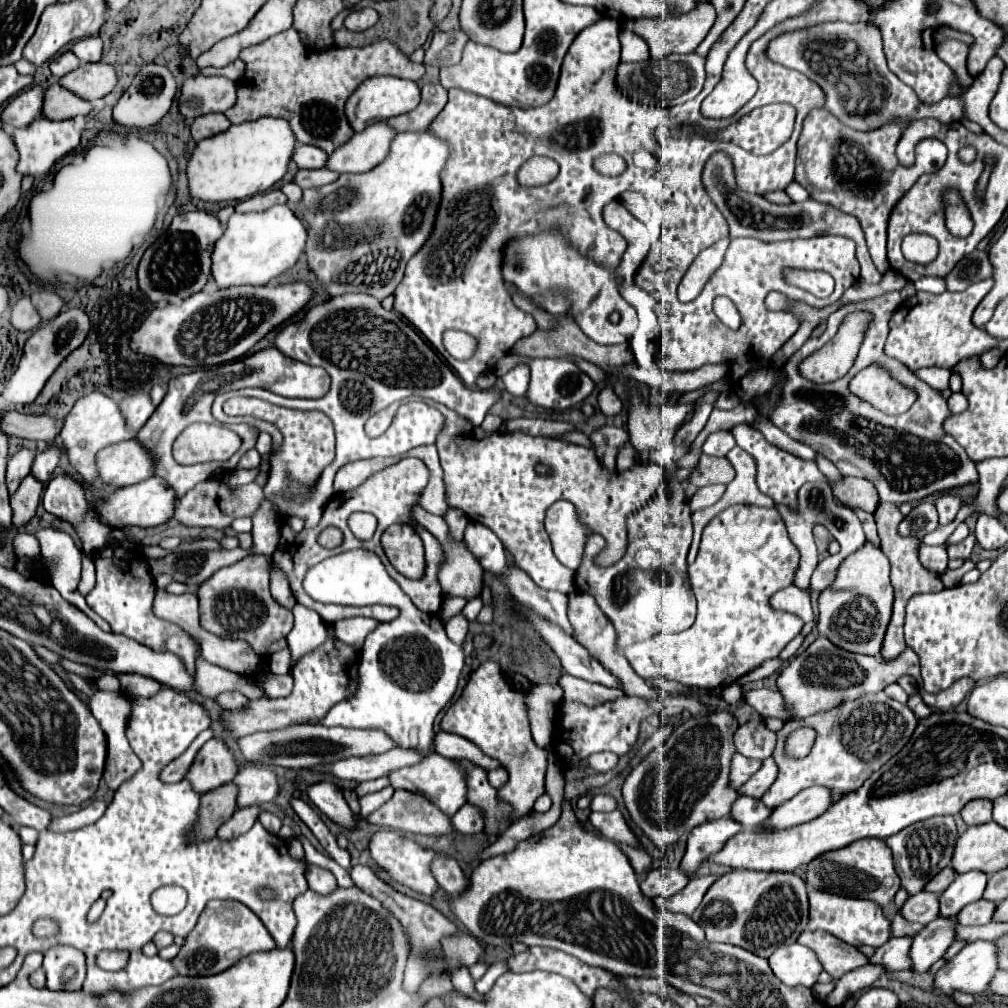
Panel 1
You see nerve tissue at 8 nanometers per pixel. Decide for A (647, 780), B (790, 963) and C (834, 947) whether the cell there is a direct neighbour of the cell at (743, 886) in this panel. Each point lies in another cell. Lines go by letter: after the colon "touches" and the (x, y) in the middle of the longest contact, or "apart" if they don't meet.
A: apart
B: touches (780, 946)
C: touches (800, 934)

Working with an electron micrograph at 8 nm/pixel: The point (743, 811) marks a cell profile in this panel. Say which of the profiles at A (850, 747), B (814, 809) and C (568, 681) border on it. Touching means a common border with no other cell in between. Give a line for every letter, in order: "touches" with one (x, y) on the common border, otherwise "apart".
A: touches (765, 804)
B: touches (765, 819)
C: apart

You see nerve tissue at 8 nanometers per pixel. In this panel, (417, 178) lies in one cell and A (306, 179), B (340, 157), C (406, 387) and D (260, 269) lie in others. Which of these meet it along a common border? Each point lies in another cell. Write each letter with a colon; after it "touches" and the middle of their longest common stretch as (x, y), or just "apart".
A: touches (321, 186)
B: touches (374, 166)
C: touches (358, 292)
D: touches (305, 241)

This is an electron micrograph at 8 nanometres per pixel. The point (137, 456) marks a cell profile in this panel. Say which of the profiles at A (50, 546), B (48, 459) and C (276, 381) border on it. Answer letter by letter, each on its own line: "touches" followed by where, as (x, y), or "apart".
A: apart
B: apart
C: touches (148, 453)

